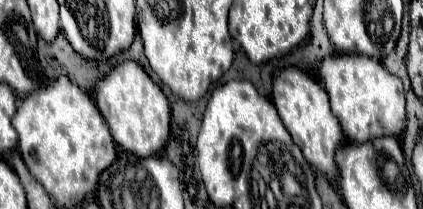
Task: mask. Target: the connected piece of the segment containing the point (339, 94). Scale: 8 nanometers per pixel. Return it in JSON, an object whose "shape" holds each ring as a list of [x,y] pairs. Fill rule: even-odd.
{"shape":[[[335,54],[321,60],[319,76],[331,100],[331,112],[339,118],[341,128],[351,142],[363,144],[379,136],[403,134],[407,122],[403,84],[397,76],[387,72],[379,60],[357,54]]]}

